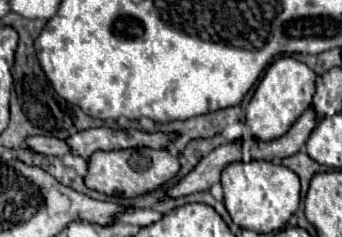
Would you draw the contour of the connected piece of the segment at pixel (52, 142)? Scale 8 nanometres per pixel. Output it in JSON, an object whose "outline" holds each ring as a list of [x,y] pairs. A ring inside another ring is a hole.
{"outline":[[[33,135],[31,139],[25,139],[27,147],[33,153],[41,153],[41,155],[55,155],[55,157],[63,157],[67,155],[71,149],[67,147],[65,141],[57,139],[57,137],[43,137],[43,135]]]}

